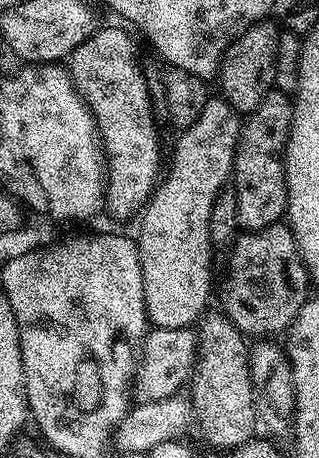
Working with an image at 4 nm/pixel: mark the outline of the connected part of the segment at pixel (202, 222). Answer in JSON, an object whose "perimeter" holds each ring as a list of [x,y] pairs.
{"perimeter":[[[223,96],[209,97],[202,116],[179,131],[172,163],[167,163],[162,181],[139,215],[144,303],[153,327],[189,328],[209,309],[214,259],[210,212],[221,190],[229,185],[241,125],[241,115]]]}

